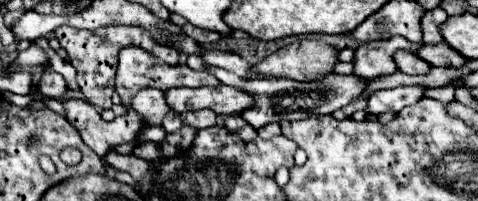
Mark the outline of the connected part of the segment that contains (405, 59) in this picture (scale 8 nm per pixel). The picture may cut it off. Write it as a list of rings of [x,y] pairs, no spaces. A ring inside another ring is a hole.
[[[398,50],[398,52],[394,52],[394,60],[396,60],[398,70],[404,72],[404,74],[426,74],[430,70],[430,64],[424,62],[424,60],[420,60],[412,52]]]

